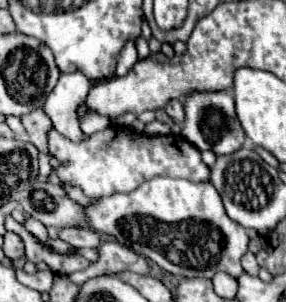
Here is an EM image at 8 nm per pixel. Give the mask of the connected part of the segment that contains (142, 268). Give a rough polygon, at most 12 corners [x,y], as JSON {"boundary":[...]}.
{"boundary":[[102,240],[98,260],[70,274],[74,284],[98,274],[148,274],[148,262],[116,240]]}

